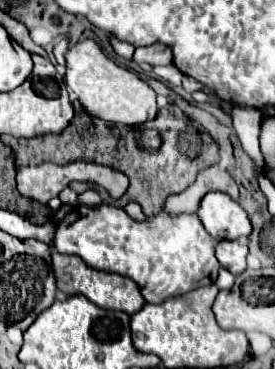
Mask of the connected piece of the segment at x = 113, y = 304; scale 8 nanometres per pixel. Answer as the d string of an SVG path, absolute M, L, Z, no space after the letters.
M51 249L51 261L53 261L55 279L57 279L57 289L63 291L65 295L85 295L89 301L93 301L101 309L123 311L127 315L137 313L145 305L137 283L127 279L127 277L123 277L123 275L97 271L97 269L85 265L85 261L81 257L77 257L77 255L61 255L57 249Z

